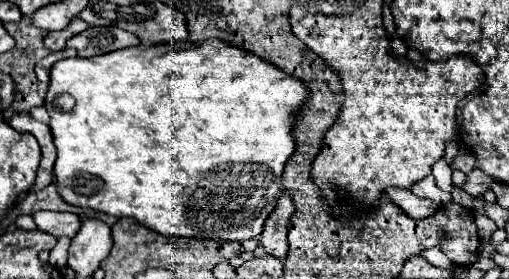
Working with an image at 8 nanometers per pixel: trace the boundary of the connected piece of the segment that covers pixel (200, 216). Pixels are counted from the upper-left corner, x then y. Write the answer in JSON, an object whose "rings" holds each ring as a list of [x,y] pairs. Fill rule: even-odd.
{"rings":[[[205,40],[201,44],[159,44],[159,46],[131,46],[123,50],[115,50],[101,56],[91,58],[65,58],[51,68],[49,90],[45,96],[45,108],[49,112],[49,126],[53,130],[53,140],[57,146],[57,160],[55,160],[55,180],[59,196],[79,208],[91,208],[93,212],[103,212],[115,218],[133,218],[139,224],[147,226],[153,232],[173,238],[213,238],[213,240],[231,240],[243,242],[249,238],[257,238],[263,232],[263,224],[277,206],[277,200],[283,196],[281,174],[285,162],[295,150],[293,138],[293,122],[297,108],[309,98],[309,88],[301,82],[291,78],[289,74],[277,70],[273,64],[253,56],[241,48],[231,48],[221,40]],[[61,94],[71,94],[75,98],[75,106],[69,112],[61,112],[55,106],[55,100]]]}

